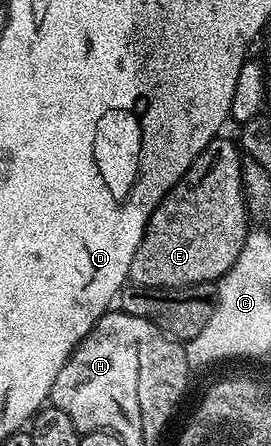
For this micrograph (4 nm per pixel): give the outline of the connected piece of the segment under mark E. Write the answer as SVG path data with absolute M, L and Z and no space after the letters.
M219 136L207 144L204 152L196 156L188 172L184 172L184 176L166 193L164 200L160 200L160 204L152 212L140 240L140 248L136 248L136 256L132 256L129 281L133 285L194 288L197 287L197 282L217 283L218 279L228 272L240 256L248 231L248 201L243 189L243 165L244 158L237 141L229 142L226 136Z

